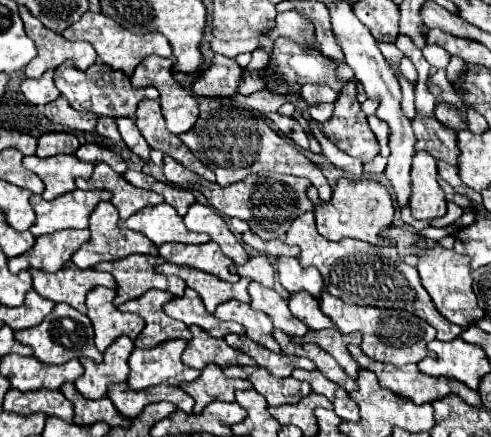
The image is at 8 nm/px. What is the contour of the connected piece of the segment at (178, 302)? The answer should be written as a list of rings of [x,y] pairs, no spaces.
[[[186,288],[184,290],[184,296],[172,298],[168,304],[164,304],[164,312],[170,318],[176,318],[176,320],[184,322],[186,326],[192,326],[192,324],[200,326],[202,330],[206,330],[214,338],[218,338],[218,336],[224,338],[230,332],[244,334],[244,328],[240,324],[216,320],[210,312],[206,312],[200,296],[192,288]]]

